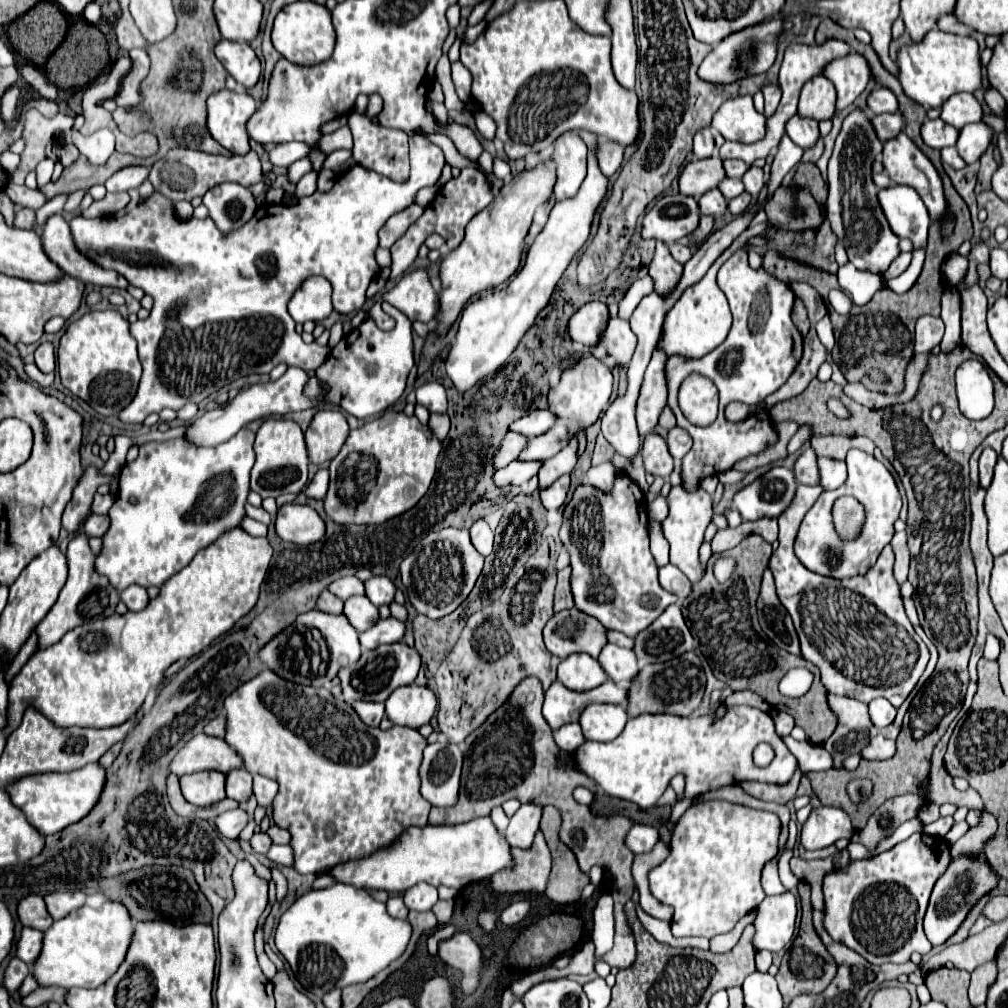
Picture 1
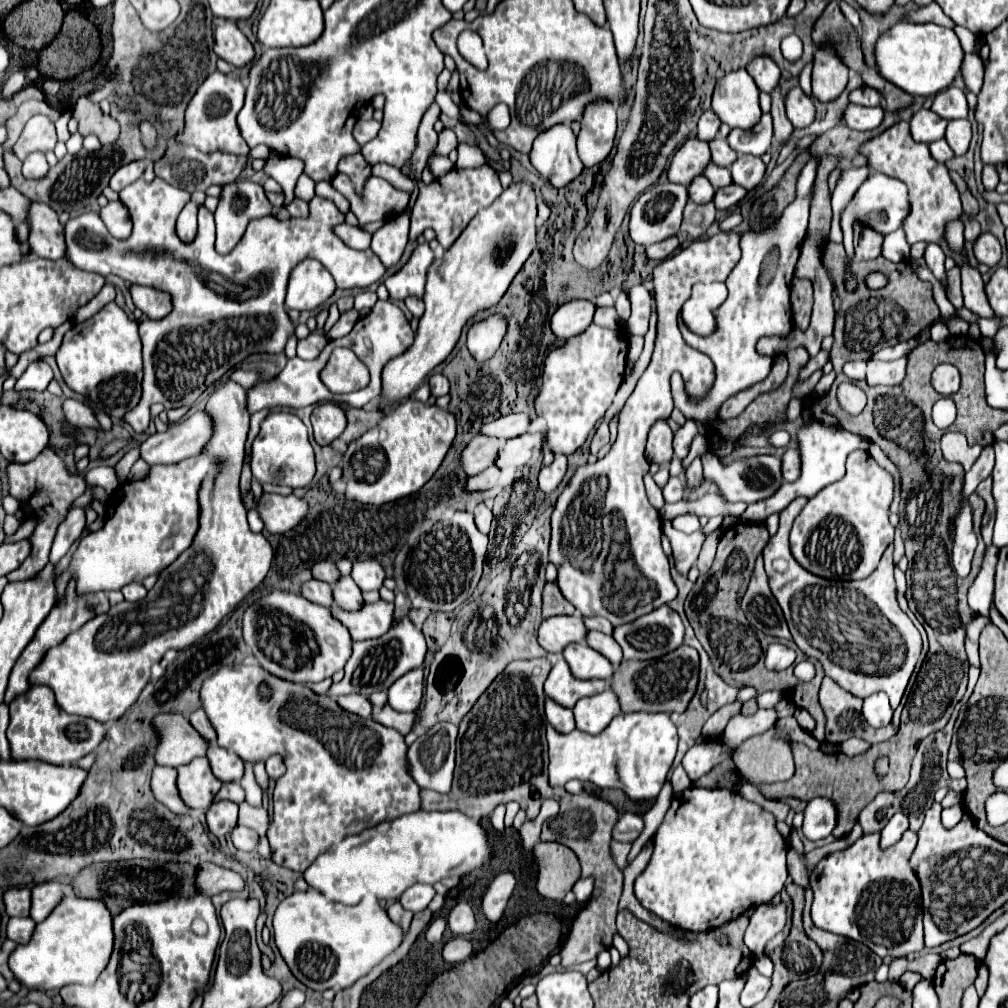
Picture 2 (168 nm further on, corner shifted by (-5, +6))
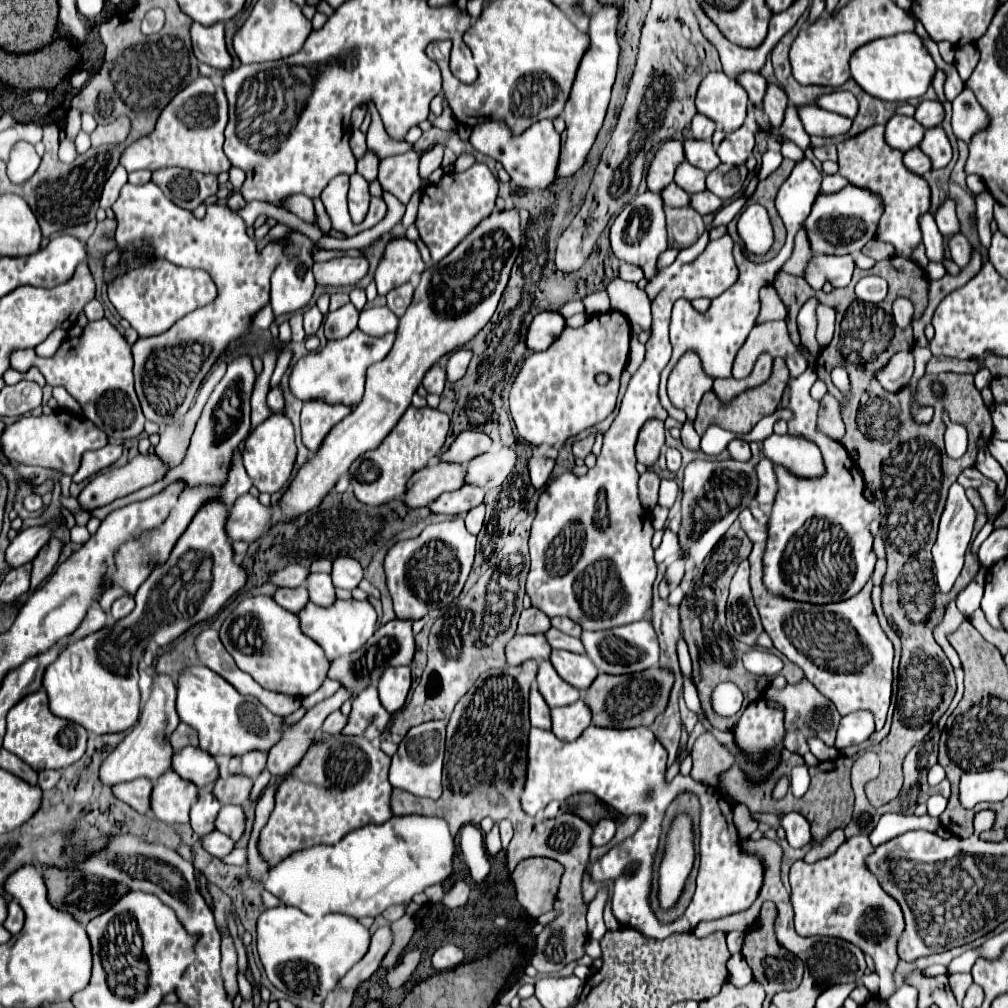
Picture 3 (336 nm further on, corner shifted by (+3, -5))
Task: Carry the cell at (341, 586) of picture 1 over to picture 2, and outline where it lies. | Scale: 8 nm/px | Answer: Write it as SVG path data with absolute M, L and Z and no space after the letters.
M318 560L318 562L314 562L310 566L310 572L312 572L312 578L328 582L328 584L332 584L332 580L336 580L336 576L340 576L338 570L336 570L336 566L330 560Z

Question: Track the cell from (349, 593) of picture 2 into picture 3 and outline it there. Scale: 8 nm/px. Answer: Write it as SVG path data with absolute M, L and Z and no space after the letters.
M324 573L308 575L308 593L310 593L310 601L322 607L330 607L336 601L336 589L332 585L332 579L330 575Z

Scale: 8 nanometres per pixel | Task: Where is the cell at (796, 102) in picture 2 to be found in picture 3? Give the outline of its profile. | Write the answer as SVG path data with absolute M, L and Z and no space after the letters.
M768 85L768 91L766 91L766 97L764 97L764 113L768 115L770 119L770 125L774 129L780 127L780 123L784 121L784 113L786 113L786 107L788 107L788 97L786 93L778 87L778 85Z

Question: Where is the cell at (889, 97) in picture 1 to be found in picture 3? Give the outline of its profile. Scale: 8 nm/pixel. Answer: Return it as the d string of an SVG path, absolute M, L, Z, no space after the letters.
M834 91L834 93L828 93L828 95L822 95L818 101L816 101L818 107L826 109L826 111L832 111L832 113L838 113L838 115L844 115L844 117L850 117L854 119L856 117L856 97L850 93L850 91Z

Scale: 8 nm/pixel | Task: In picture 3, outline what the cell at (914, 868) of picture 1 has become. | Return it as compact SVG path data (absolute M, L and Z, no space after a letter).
M856 835L846 839L840 849L828 859L820 859L808 867L790 867L790 885L792 885L792 907L796 931L802 937L836 937L844 939L874 961L874 971L880 977L880 997L888 999L896 993L894 969L900 961L896 947L900 935L904 933L904 915L896 899L890 899L880 887L876 875L868 871L864 859L872 855L874 845L866 835Z

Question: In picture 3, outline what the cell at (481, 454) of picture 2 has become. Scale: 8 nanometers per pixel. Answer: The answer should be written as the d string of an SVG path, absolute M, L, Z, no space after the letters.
M432 459L424 469L416 471L408 481L408 493L404 497L410 507L424 507L438 499L446 491L456 491L466 483L466 465L440 463Z

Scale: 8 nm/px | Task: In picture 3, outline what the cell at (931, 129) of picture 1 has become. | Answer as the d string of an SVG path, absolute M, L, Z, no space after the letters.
M894 115L886 123L886 143L898 151L910 151L912 147L920 147L920 139L924 137L924 127L916 123L912 117Z

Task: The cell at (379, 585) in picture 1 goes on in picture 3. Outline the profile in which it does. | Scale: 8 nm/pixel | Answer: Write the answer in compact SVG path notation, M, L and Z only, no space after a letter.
M352 557L334 559L334 565L332 565L334 587L352 591L352 589L356 589L360 585L362 579L364 579L364 569L356 559L352 559Z

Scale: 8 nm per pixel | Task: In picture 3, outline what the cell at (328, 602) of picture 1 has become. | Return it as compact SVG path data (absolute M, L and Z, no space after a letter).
M296 587L296 589L278 589L274 595L276 603L292 613L304 609L310 599L308 599L308 589L306 587Z

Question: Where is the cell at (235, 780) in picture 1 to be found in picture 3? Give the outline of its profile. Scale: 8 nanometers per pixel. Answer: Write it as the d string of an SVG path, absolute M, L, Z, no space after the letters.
M184 747L182 751L176 751L172 759L172 769L200 789L220 777L216 759L198 747Z

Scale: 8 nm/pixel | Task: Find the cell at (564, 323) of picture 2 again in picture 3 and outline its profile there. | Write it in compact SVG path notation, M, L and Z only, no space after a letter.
M556 311L538 313L528 329L526 345L534 351L546 351L550 347L550 343L556 341L556 335L560 335L560 331L564 327L566 327L566 319L560 313L556 313Z

